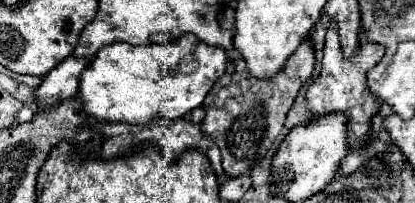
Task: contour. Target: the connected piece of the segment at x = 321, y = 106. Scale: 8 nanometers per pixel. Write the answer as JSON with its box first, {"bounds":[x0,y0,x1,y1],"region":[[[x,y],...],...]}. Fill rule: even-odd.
{"bounds":[307,21,385,151],"region":[[[331,21],[329,29],[327,29],[327,39],[325,39],[325,55],[323,55],[323,67],[319,77],[309,85],[307,89],[307,103],[313,109],[315,117],[321,115],[329,115],[335,111],[341,111],[349,117],[349,143],[351,143],[351,151],[357,151],[363,147],[363,143],[369,137],[369,127],[371,127],[371,117],[379,111],[379,99],[373,99],[373,95],[369,95],[367,89],[367,71],[371,67],[375,67],[385,49],[381,45],[373,45],[365,31],[359,31],[359,39],[361,39],[361,51],[357,55],[353,55],[353,59],[345,59],[345,55],[341,55],[341,43],[337,39],[337,27]]]}

